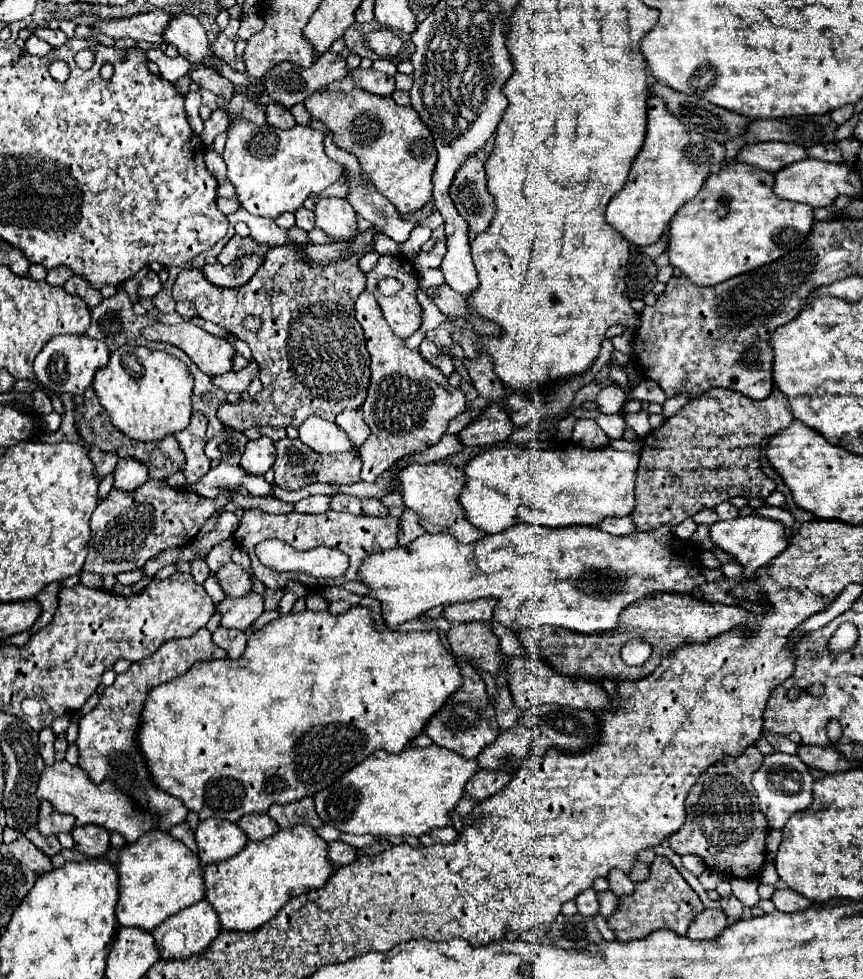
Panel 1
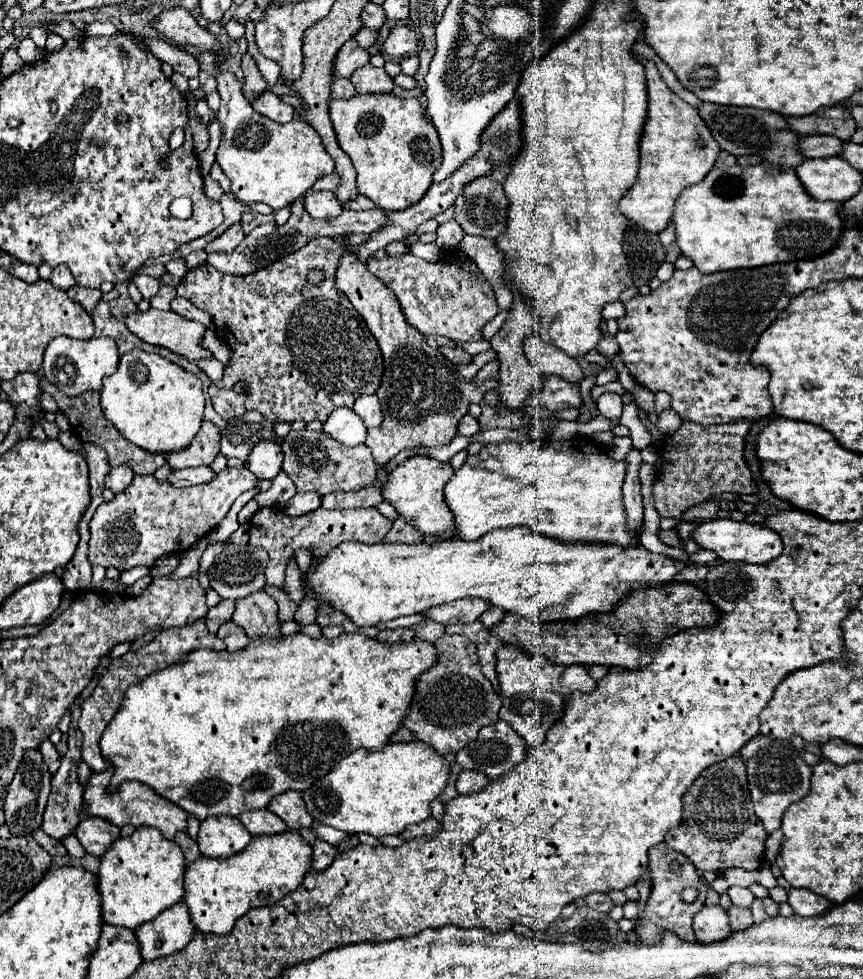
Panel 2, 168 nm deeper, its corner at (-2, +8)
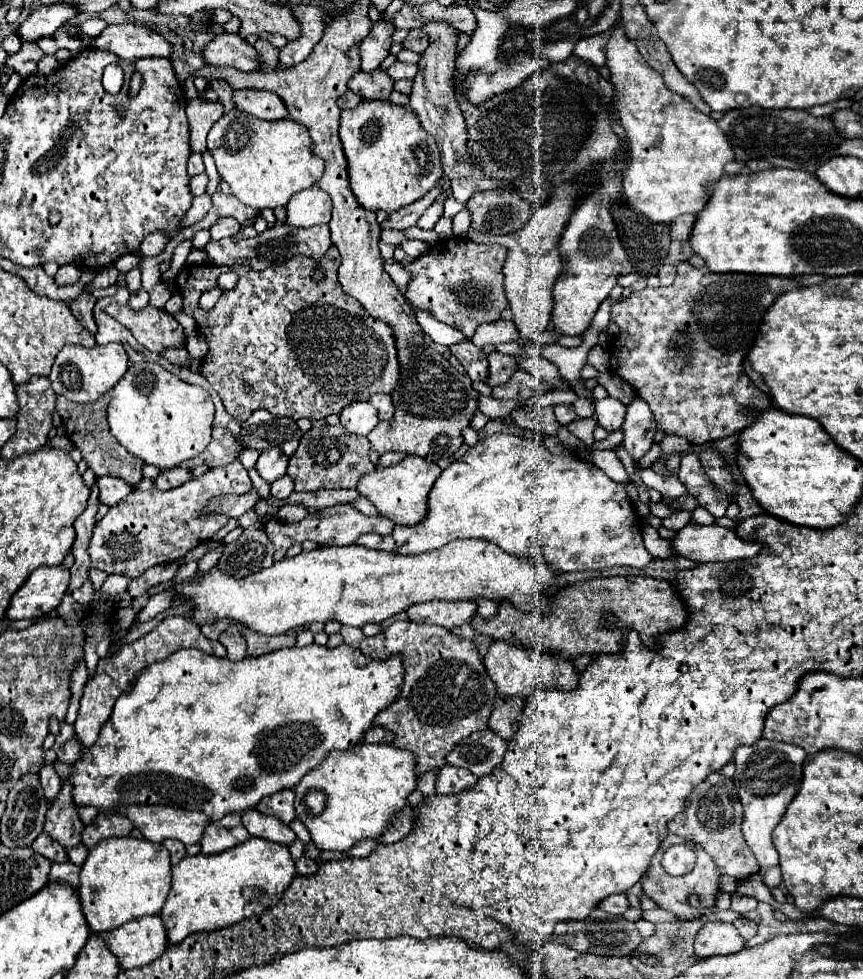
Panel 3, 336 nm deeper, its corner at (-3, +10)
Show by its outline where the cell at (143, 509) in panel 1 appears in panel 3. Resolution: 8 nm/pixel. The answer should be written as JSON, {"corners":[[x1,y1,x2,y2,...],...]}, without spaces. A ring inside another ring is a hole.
{"corners":[[239,460,233,462,233,466,209,468,203,476,191,478,183,486,171,488,167,492,155,488,143,492,133,488,127,498,113,506,103,516,103,520,95,524,89,546,91,566,107,574,123,574,127,578,137,578,147,568,175,562,201,542,209,540,217,530,227,524,225,516,199,518,201,508,211,498,221,494,247,494,251,488,251,478]]}

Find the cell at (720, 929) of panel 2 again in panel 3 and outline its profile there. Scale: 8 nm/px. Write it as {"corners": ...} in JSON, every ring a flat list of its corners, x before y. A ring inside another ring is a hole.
{"corners":[[705,922,705,926,695,936,695,954,699,958,709,958,717,954,735,954,745,946,745,940,733,924,725,922]]}

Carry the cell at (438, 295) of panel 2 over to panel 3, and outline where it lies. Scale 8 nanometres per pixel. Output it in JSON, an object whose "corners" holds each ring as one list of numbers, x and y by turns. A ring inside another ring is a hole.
{"corners":[[465,238,441,240,435,248,405,266,411,274,407,300,415,308,427,310,435,320,441,320,471,338,477,326,497,322,501,312,509,306,501,274,505,258,507,248,499,244,475,244]]}

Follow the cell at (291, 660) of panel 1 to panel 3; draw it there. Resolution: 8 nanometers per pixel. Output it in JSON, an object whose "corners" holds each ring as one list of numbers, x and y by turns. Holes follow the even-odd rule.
{"corners":[[341,644,335,650,329,650,325,646,293,646,285,650,275,650,271,654,263,656,245,656,239,662,231,662,227,658,217,658,211,654,205,654,201,650,189,648,189,650,177,650,173,656,155,662,147,666,139,678,117,698,111,718,105,722,105,726,99,732,97,742,83,750,81,756,73,762,73,770,69,774,69,782,73,784,73,802,75,806,95,806,101,812,117,812,131,804,159,804,159,806,175,806,175,808,187,808,187,810,203,810,211,820,221,820,225,814,231,812,245,812,249,808,255,808,257,802,269,794,275,794,283,788,293,788,307,770,313,770,331,750,349,750,353,748,363,734,371,728,373,718,389,706,389,702,397,696,397,690,401,688,401,658,389,658,389,660,373,660,369,662,359,650,349,648,347,644]]}

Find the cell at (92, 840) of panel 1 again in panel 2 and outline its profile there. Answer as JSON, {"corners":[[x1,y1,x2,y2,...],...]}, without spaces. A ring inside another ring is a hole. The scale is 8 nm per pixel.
{"corners":[[84,818,80,820,80,824,76,826,74,834,78,836,80,844,84,846,84,850,92,856,104,856,104,852,108,852,108,848,112,846,112,842,116,838,120,838,120,828,110,824,104,818]]}

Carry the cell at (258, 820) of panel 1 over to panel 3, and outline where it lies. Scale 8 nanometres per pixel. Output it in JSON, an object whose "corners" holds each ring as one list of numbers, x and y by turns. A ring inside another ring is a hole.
{"corners":[[247,810,241,814,241,818,243,818,247,832,255,838,263,838,263,840,277,842,283,846,291,846,295,842,293,830,287,824,277,822,277,818,273,816,263,816,257,810]]}

